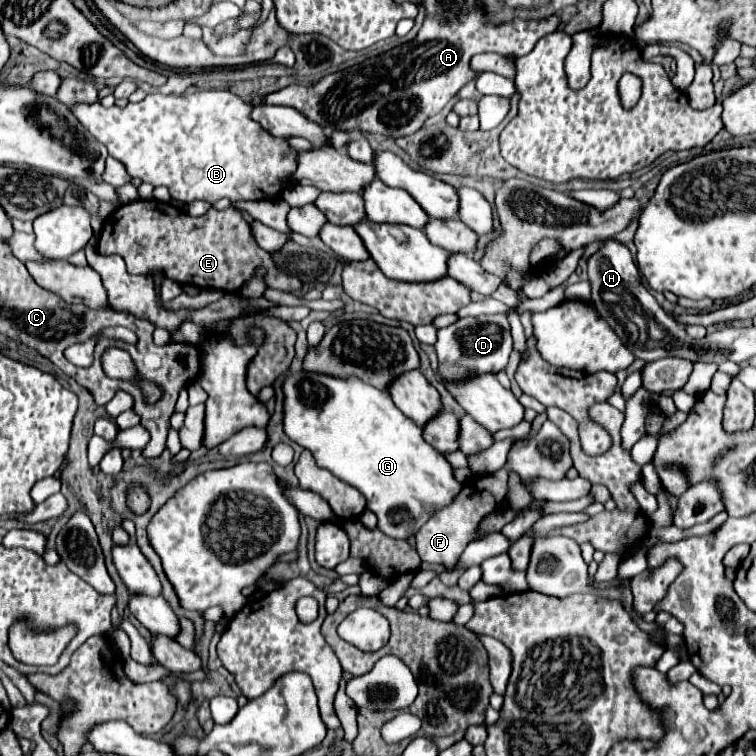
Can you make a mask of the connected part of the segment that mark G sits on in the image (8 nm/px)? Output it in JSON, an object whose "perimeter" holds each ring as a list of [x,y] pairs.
{"perimeter":[[[311,372],[287,374],[285,390],[285,434],[299,446],[311,450],[321,468],[327,468],[343,482],[349,482],[367,498],[367,508],[377,516],[381,532],[391,538],[413,536],[435,510],[453,504],[463,484],[455,478],[453,466],[423,438],[423,430],[409,420],[391,400],[389,394],[357,380],[341,380]]]}

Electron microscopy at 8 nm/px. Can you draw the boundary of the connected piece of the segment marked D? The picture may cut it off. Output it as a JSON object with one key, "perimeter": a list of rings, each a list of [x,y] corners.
{"perimeter":[[[475,316],[459,318],[455,324],[437,330],[437,342],[433,344],[439,358],[439,378],[443,382],[461,382],[473,374],[495,374],[507,366],[513,340],[509,334],[509,322],[505,316]]]}

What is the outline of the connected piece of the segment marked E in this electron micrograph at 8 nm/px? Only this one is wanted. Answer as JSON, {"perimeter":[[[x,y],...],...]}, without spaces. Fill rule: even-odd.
{"perimeter":[[[135,200],[113,210],[105,222],[99,238],[101,254],[119,254],[129,274],[163,274],[165,278],[195,288],[217,288],[223,292],[237,292],[257,268],[265,268],[265,284],[269,288],[299,292],[303,288],[299,278],[281,274],[269,254],[251,238],[249,224],[237,210],[211,208],[205,216],[193,218],[173,204],[159,200]]]}

